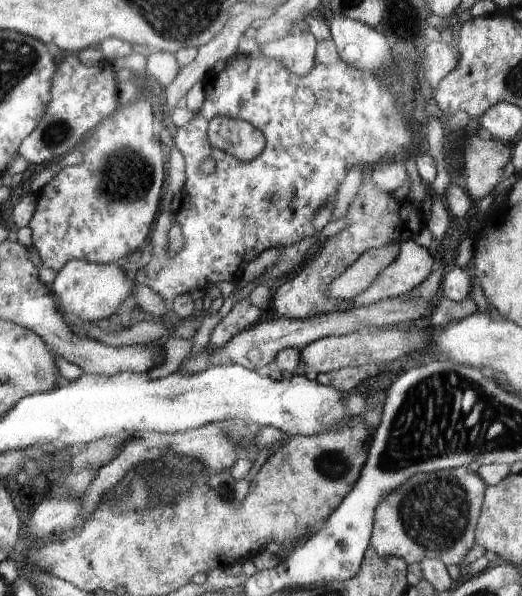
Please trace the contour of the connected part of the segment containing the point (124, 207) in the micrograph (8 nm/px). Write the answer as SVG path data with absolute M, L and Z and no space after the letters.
M142 96L135 100L133 104L121 105L117 112L105 118L101 124L96 127L85 139L81 142L80 147L83 150L83 163L79 166L65 167L52 180L37 191L37 208L35 214L31 218L29 228L32 234L32 246L36 248L42 260L42 264L51 270L61 270L67 262L81 260L95 264L111 264L113 262L122 262L132 253L142 250L143 246L148 242L156 216L161 210L161 190L163 182L165 182L165 153L163 152L163 144L161 137L154 132L154 116L152 104L148 97Z

